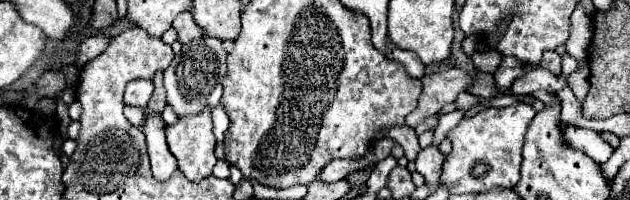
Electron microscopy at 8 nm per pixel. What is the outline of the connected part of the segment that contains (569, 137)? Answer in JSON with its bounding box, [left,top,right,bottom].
[563,127,613,163]

